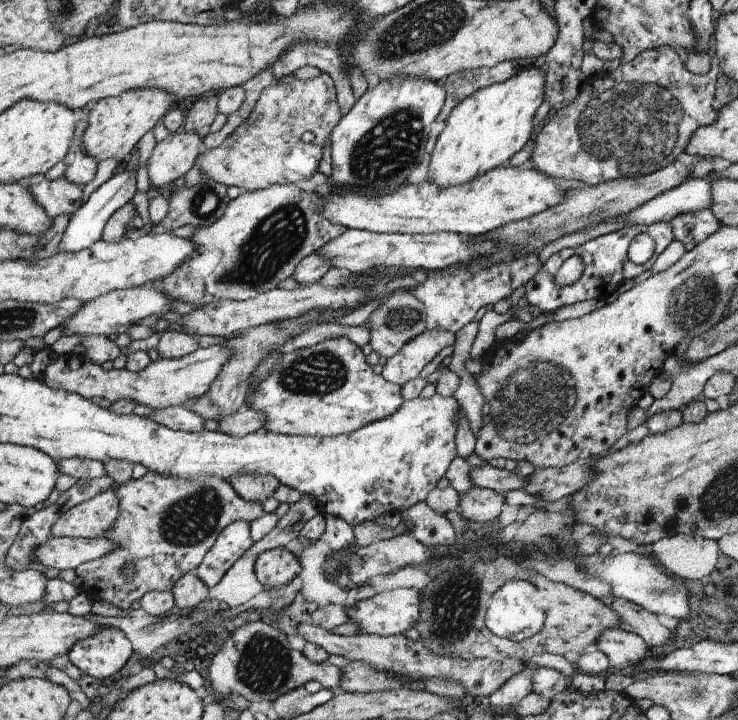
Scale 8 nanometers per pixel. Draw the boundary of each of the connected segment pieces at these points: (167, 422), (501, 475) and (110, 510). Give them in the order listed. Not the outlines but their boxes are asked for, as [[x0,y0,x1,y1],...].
[[147,405,205,431],[469,462,527,495],[51,488,119,539]]

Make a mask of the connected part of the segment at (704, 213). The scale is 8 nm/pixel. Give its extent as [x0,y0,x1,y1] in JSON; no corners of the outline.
[669,207,722,244]

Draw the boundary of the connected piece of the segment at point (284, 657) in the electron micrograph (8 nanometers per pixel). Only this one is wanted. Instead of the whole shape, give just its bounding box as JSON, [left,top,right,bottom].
[209,620,342,703]

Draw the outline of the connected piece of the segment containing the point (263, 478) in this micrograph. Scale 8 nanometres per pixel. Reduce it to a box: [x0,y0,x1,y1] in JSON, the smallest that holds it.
[230,474,279,502]

